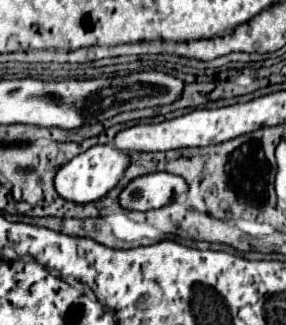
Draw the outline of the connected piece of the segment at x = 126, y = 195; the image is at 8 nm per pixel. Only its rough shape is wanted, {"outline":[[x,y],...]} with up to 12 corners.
{"outline":[[153,172],[119,194],[125,210],[153,210],[187,192],[183,178]]}

